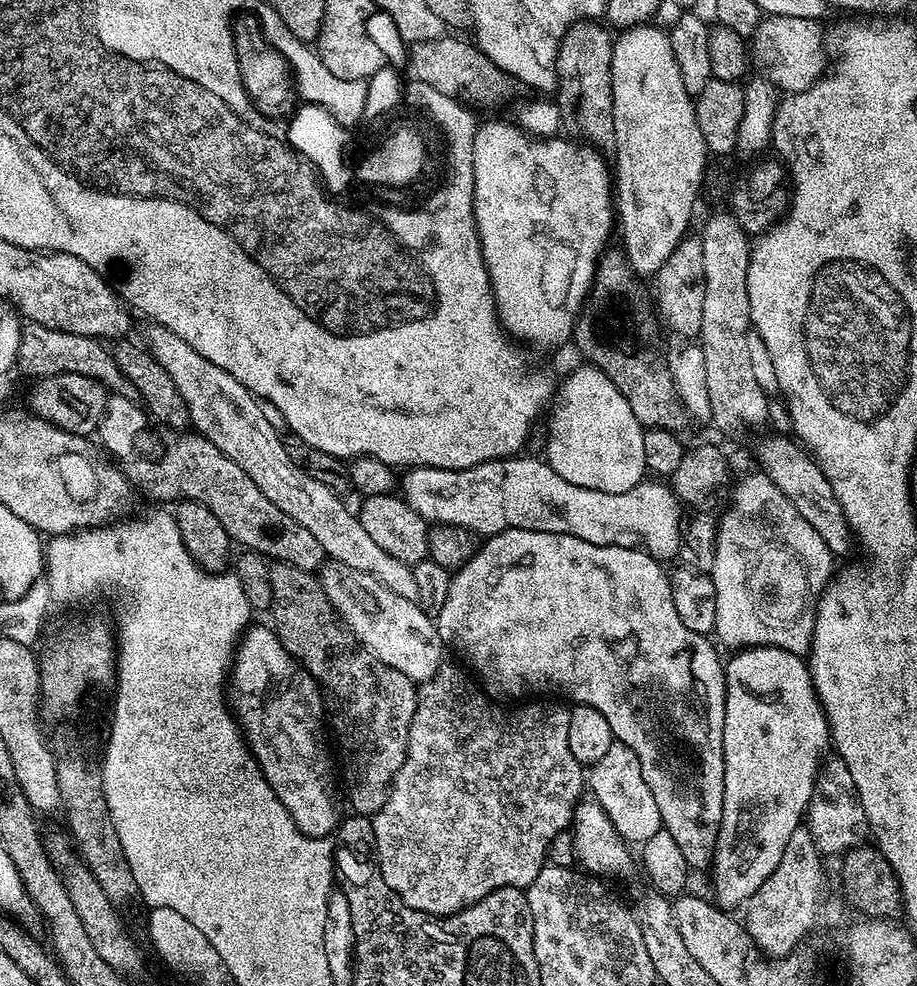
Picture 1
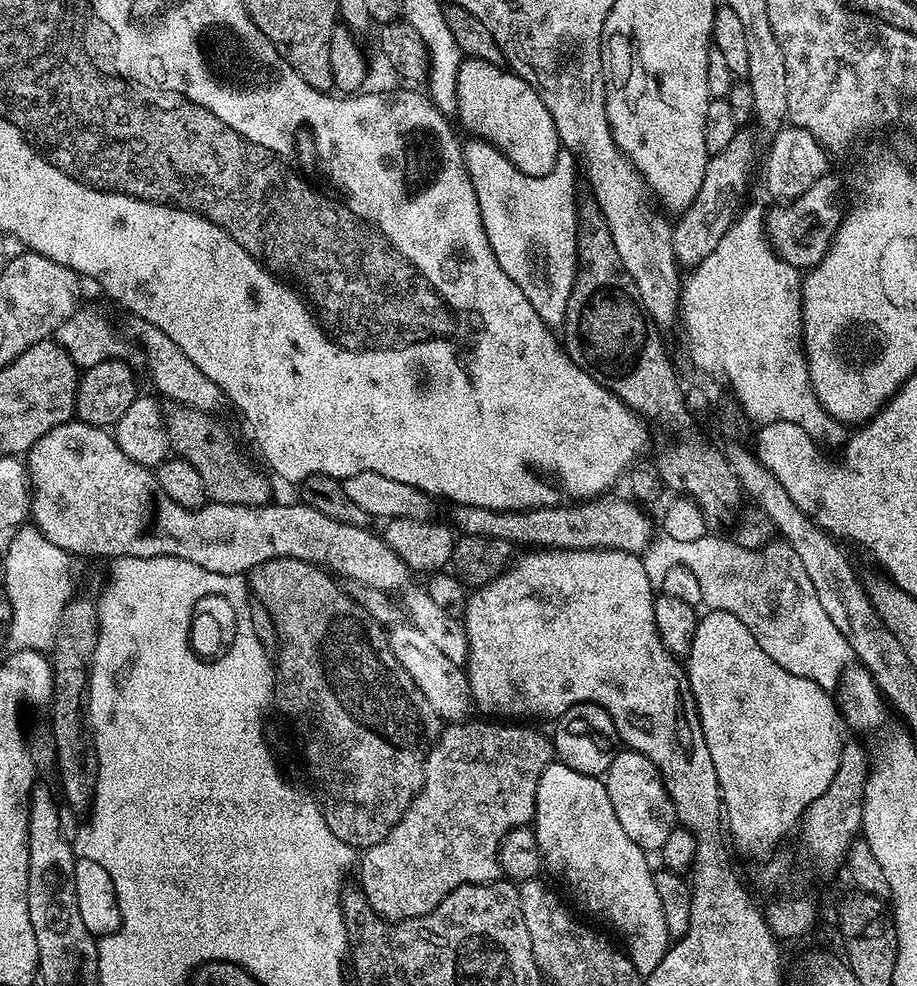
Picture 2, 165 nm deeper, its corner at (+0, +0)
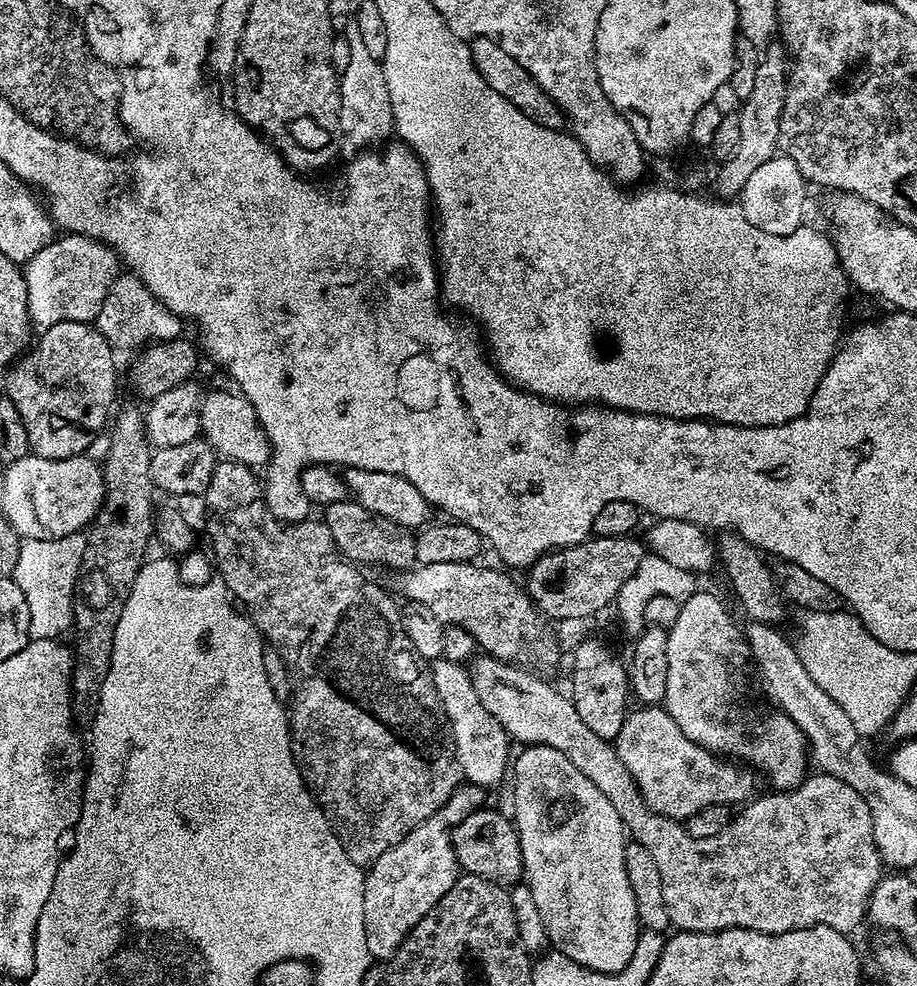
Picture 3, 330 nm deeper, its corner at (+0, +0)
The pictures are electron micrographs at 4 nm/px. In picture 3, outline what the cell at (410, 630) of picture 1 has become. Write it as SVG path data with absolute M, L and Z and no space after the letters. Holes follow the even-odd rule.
M441 658L431 661L432 690L438 701L439 711L446 721L447 731L450 733L450 743L454 749L459 775L465 781L488 790L491 789L491 784L496 784L503 778L504 771L506 771L505 776L509 771L508 744L510 745L510 737L508 731L498 722L498 718L494 718L490 714L490 710L486 710L486 706L482 706L482 702L478 702L478 694L474 694L472 680L468 677L467 669L448 659Z

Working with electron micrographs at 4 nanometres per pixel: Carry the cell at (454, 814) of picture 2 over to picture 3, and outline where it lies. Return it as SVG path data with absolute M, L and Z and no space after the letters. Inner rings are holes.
M461 783L430 818L423 820L417 828L405 834L402 842L367 865L362 910L367 955L373 961L389 960L400 949L400 943L413 926L444 897L450 886L454 886L458 879L458 865L452 848L452 829L467 815L485 807L484 796L485 789L479 785Z

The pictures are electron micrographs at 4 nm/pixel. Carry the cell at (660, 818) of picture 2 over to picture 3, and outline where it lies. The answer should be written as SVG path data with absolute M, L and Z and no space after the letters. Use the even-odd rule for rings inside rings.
M660 706L633 707L624 717L622 730L618 730L614 747L618 758L622 758L622 766L626 766L626 770L634 778L649 810L668 816L671 820L687 821L688 816L702 810L702 806L743 805L751 801L757 791L755 782L748 777L747 767L737 766L731 759L721 758L717 753L706 750L690 738L686 738L686 734L678 730L678 722L674 722L674 718L670 718L668 711Z

